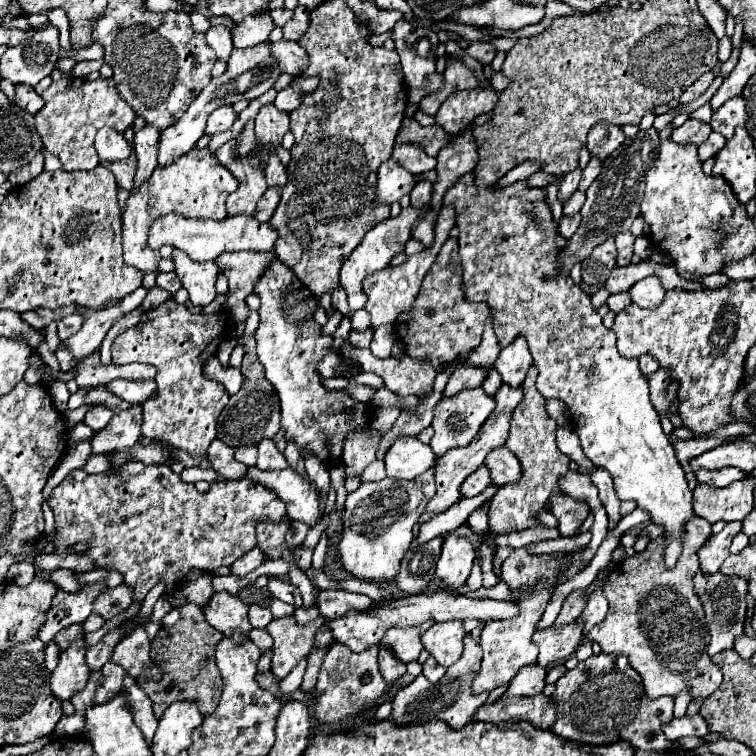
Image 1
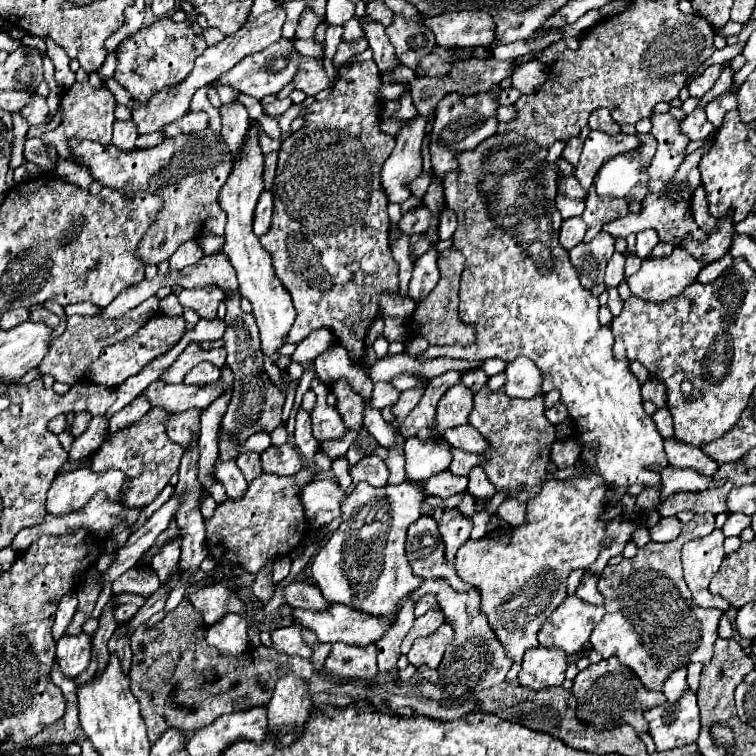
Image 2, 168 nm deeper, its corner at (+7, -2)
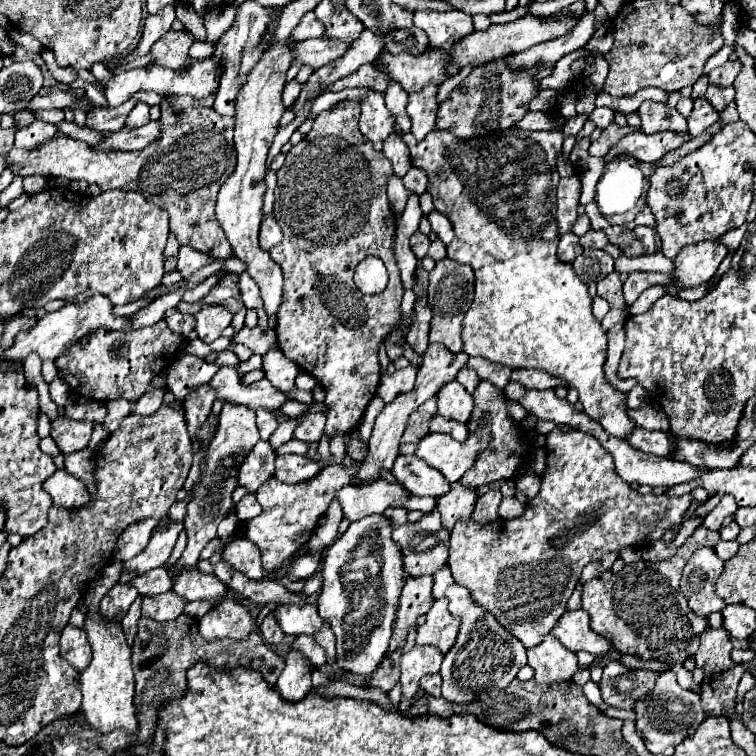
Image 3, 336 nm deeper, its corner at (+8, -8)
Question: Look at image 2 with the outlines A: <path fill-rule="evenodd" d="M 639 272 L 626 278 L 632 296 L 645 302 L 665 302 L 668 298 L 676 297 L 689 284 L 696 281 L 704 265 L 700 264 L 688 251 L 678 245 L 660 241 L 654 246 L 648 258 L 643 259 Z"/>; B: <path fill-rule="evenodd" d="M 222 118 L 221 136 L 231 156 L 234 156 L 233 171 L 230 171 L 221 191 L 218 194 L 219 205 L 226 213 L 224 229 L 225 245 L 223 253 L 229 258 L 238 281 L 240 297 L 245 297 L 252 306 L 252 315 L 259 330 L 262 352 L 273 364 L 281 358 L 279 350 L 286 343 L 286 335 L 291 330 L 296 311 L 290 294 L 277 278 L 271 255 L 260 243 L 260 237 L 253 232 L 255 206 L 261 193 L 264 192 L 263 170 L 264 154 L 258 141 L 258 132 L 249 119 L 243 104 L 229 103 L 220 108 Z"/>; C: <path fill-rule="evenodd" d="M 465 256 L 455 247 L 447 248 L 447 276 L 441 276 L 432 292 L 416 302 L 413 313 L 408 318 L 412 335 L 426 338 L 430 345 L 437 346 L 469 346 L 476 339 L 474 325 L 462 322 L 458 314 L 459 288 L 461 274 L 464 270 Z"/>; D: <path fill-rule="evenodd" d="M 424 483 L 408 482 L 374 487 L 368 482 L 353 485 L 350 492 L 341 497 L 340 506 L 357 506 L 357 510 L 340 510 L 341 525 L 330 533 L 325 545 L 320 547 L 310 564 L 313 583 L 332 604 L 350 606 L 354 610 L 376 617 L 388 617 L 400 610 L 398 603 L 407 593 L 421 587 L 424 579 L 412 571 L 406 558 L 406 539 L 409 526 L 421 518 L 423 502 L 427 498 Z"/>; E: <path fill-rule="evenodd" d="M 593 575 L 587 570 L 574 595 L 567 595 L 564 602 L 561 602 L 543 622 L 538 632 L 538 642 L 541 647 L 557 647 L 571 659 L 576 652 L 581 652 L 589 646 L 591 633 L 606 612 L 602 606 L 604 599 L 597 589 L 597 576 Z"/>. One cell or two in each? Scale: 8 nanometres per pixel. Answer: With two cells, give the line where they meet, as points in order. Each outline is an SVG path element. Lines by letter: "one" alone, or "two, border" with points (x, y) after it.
A: two, border (675, 245), (671, 253), (665, 257), (648, 258)
B: two, border (251, 122), (245, 140), (235, 157)
C: one
D: one
E: two, border (573, 595), (589, 603), (601, 605)

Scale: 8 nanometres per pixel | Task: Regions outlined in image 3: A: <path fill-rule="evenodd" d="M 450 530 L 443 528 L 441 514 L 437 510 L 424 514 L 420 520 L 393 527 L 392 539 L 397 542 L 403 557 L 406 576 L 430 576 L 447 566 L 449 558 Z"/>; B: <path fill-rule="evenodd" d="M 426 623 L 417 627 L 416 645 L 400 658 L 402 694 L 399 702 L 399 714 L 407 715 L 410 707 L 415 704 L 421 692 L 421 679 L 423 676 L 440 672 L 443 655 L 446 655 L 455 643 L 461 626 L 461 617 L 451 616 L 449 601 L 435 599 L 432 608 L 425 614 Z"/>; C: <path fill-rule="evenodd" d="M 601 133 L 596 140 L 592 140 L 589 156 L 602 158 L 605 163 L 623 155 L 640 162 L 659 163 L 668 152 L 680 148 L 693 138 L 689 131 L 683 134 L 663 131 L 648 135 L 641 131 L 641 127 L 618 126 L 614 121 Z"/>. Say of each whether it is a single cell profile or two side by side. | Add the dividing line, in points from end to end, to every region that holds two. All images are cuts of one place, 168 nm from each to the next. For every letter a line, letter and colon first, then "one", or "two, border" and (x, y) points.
A: one
B: two, border (416, 645), (428, 644), (434, 646), (442, 655)
C: two, border (640, 131), (636, 130), (626, 135), (604, 158)

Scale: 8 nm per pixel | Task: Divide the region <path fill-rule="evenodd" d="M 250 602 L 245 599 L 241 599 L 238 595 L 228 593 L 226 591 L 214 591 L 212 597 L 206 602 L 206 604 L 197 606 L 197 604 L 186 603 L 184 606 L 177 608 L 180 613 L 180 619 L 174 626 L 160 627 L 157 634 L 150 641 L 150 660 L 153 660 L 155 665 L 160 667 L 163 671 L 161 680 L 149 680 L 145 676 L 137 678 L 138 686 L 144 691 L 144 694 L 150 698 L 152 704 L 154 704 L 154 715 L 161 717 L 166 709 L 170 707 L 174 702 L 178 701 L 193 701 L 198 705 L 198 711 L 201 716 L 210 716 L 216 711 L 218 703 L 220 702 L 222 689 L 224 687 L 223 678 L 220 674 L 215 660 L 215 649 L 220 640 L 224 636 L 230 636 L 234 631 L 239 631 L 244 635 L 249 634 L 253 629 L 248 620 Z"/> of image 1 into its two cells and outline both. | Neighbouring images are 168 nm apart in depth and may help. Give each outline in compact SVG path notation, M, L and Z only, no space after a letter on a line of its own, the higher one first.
M214 591L212 597L203 605L205 620L223 636L230 636L234 631L244 635L253 629L248 620L250 602L238 595L226 591Z
M186 603L177 608L180 619L174 626L160 627L150 641L150 660L163 671L161 680L137 678L138 686L154 704L154 715L161 717L174 702L193 701L198 705L201 716L210 716L220 702L223 678L215 660L215 649L223 634L208 624L201 606Z

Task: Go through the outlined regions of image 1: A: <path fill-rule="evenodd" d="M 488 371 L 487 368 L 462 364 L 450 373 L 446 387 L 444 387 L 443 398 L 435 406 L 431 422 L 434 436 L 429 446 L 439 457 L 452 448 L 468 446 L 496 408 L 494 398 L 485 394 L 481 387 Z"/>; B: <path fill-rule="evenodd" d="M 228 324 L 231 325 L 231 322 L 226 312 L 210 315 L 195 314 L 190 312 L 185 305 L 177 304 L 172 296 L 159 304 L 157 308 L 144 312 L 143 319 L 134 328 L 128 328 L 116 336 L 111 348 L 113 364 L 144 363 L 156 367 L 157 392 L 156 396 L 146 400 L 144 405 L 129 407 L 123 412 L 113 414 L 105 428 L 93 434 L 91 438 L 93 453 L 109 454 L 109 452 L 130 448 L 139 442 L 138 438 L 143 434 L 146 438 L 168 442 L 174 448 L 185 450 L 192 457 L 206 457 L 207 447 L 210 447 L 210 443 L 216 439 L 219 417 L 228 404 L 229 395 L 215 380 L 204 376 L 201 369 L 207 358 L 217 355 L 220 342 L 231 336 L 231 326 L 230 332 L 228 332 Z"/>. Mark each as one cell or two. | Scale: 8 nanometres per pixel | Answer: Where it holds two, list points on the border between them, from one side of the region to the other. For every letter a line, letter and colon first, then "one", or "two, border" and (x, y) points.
A: two, border (480, 387), (462, 389), (453, 395), (443, 397)
B: two, border (141, 405), (142, 422), (140, 428), (142, 433)

